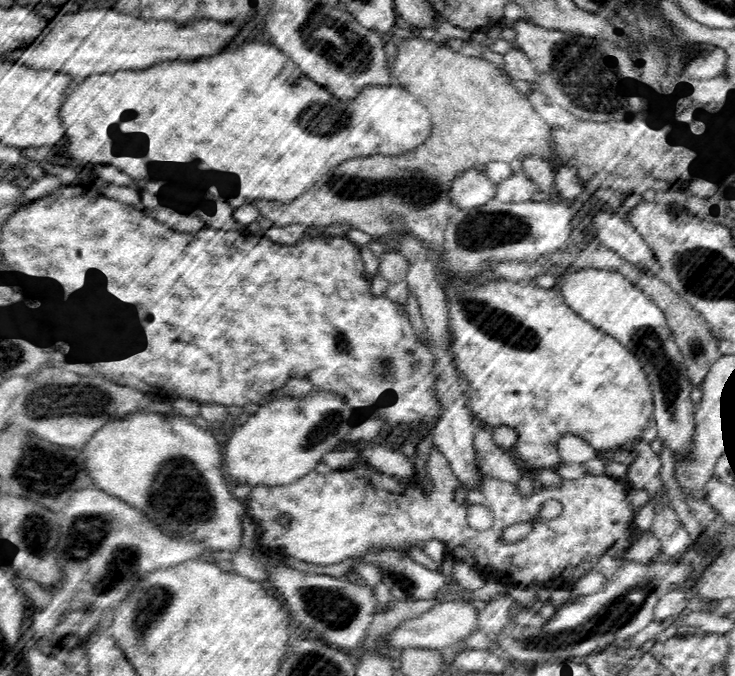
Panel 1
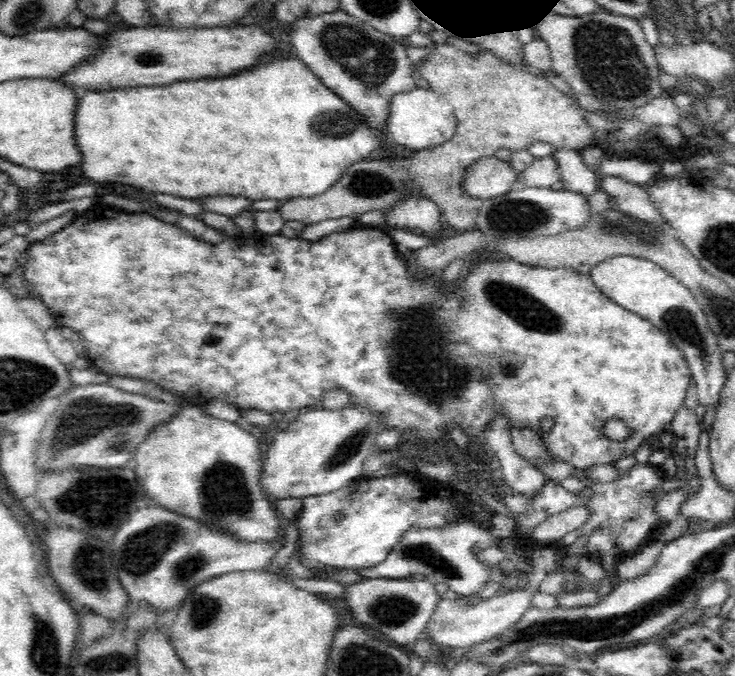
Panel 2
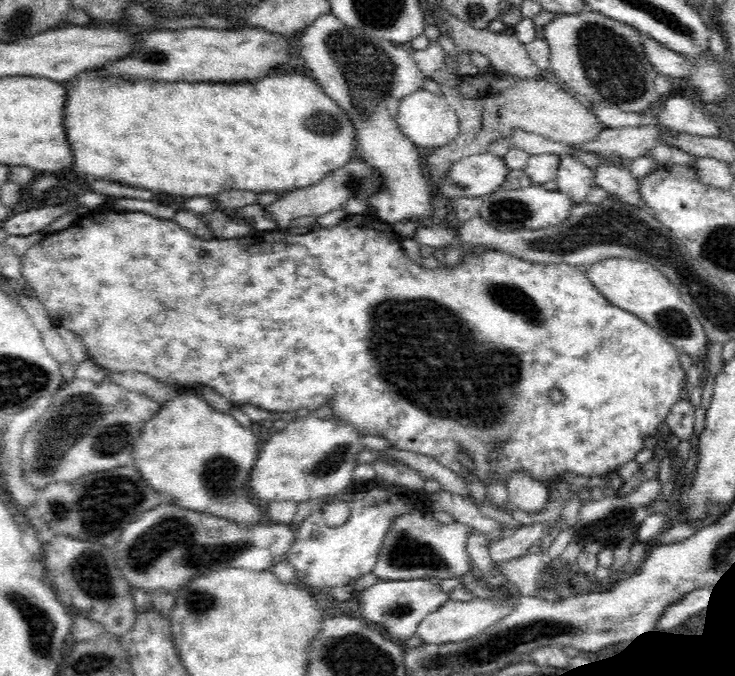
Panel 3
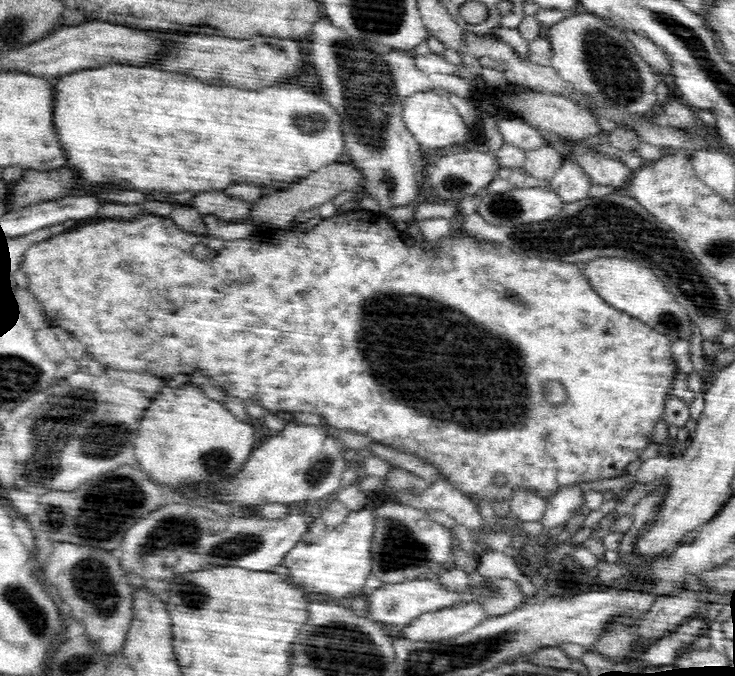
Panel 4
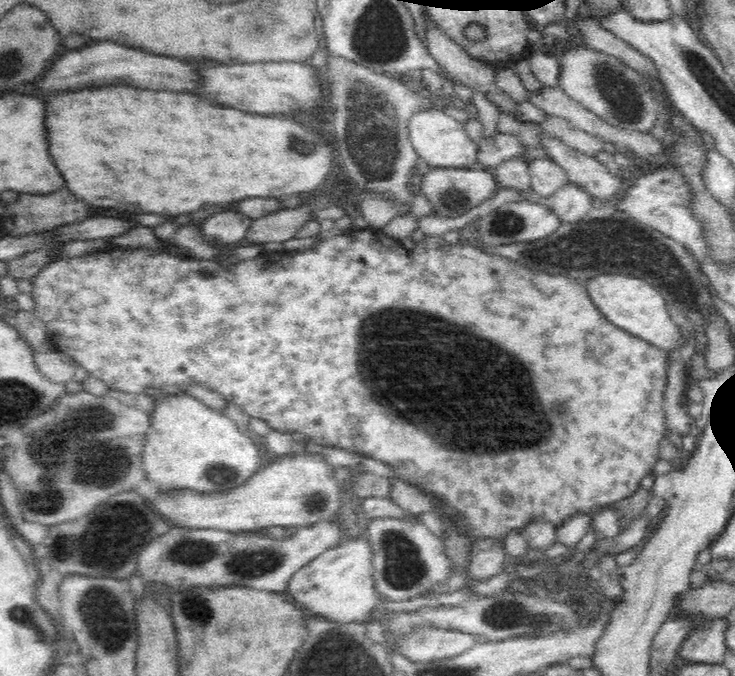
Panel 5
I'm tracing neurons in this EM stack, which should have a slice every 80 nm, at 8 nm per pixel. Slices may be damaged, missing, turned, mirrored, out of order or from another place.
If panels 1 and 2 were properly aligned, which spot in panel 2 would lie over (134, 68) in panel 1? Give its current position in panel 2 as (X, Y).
(154, 84)

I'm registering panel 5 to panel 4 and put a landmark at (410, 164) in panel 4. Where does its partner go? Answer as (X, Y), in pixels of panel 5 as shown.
(415, 184)

